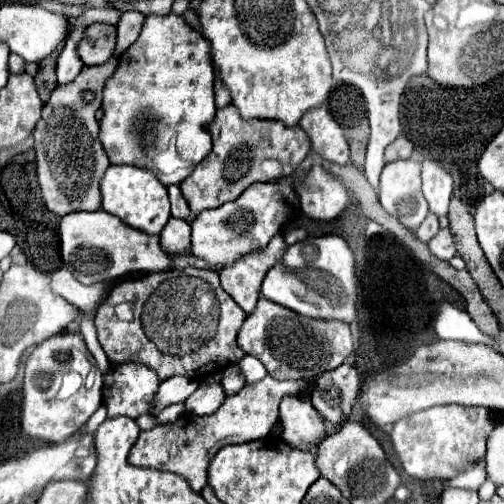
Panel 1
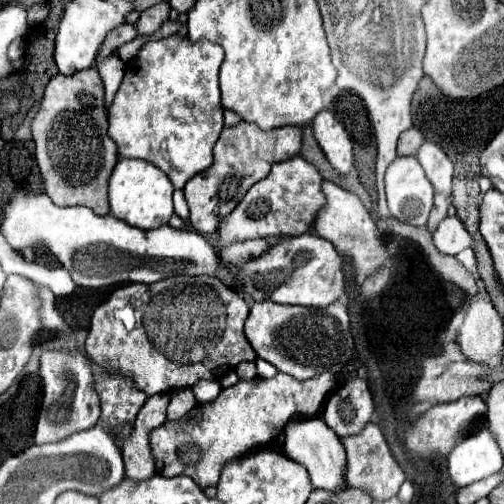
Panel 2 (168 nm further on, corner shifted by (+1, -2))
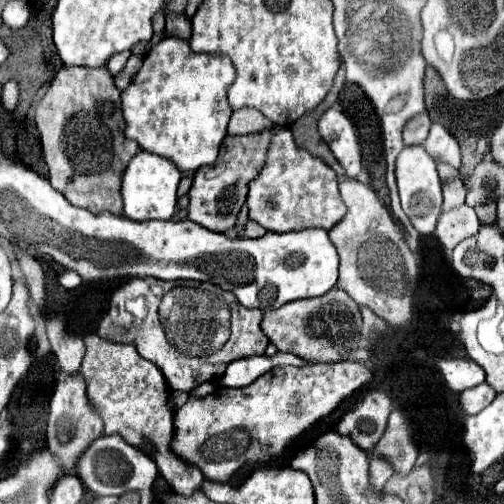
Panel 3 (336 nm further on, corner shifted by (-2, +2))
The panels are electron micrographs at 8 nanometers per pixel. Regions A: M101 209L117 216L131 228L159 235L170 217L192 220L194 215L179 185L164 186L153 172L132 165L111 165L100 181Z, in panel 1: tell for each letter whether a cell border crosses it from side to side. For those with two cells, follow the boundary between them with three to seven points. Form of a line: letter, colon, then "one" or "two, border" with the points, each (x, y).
A: two, border (167, 187), (169, 202), (171, 216)

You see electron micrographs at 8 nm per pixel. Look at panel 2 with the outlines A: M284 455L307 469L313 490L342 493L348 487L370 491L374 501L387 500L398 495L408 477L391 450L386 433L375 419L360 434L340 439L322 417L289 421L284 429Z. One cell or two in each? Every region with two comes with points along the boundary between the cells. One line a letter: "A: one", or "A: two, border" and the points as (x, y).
A: two, border (342, 439), (341, 443), (346, 456), (345, 479), (348, 486)

